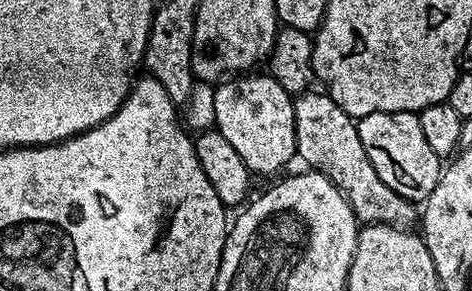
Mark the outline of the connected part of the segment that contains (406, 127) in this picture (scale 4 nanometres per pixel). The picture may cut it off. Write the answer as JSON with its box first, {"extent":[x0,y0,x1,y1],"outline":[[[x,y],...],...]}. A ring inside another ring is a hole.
{"extent":[357,113,443,203],"outline":[[[372,113],[357,121],[357,130],[359,140],[363,142],[363,151],[367,151],[367,159],[371,159],[371,167],[375,167],[379,179],[383,179],[395,195],[403,195],[403,199],[414,203],[423,203],[431,191],[435,191],[443,161],[435,155],[435,151],[431,151],[416,113]]]}

